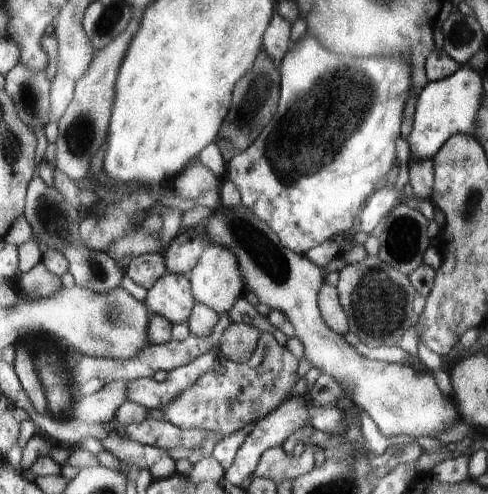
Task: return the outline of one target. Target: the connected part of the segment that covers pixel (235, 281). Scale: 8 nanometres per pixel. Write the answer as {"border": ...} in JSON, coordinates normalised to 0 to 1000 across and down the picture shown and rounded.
{"border":[[[441,492],[420,498],[408,532],[400,536],[385,565],[393,573],[393,593],[402,611],[445,628],[445,634],[465,634],[498,589],[490,524],[471,502]]]}

